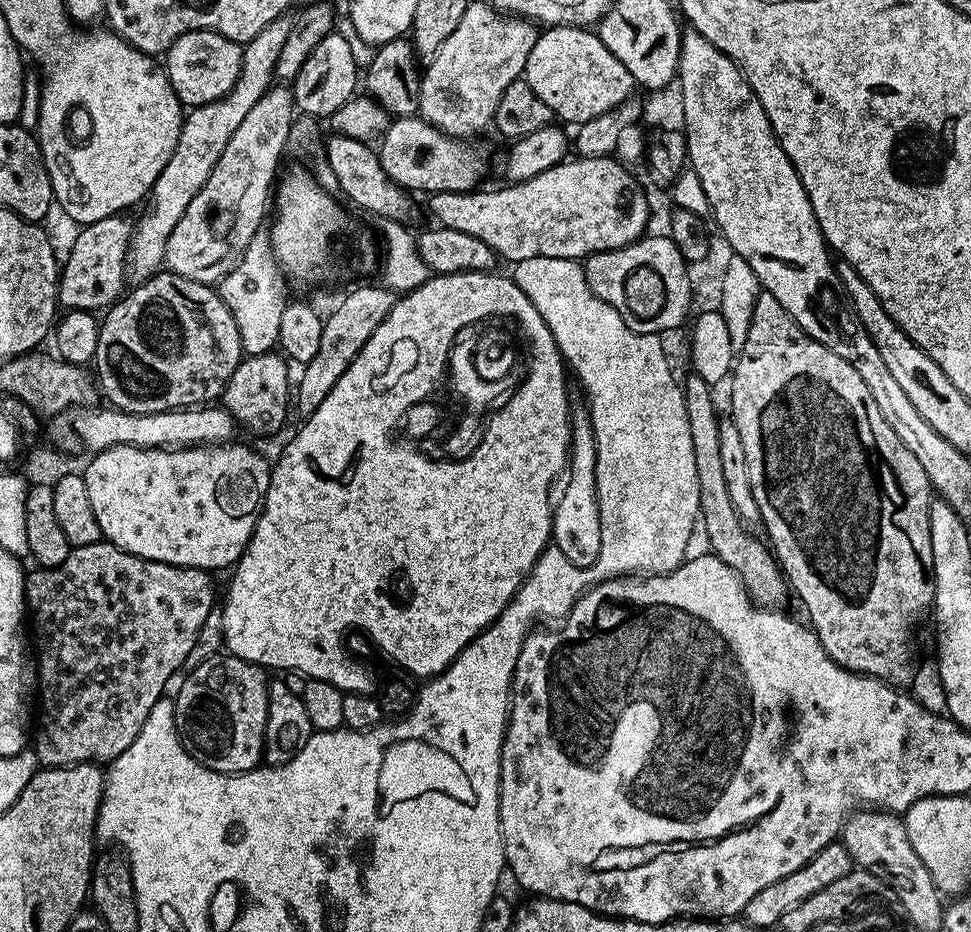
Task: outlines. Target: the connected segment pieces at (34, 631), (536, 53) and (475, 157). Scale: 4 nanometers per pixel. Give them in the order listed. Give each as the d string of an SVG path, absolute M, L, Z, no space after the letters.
M107 542L73 547L57 568L40 568L29 571L24 581L24 602L27 615L30 617L30 636L36 639L34 660L38 665L38 688L44 691L44 701L40 704L40 725L34 728L34 748L36 756L44 766L71 766L93 762L111 762L116 760L138 738L144 729L144 723L153 715L156 703L168 684L168 679L175 672L179 673L187 654L194 647L199 631L207 616L214 609L212 603L212 580L202 568L183 568L177 564L163 564L157 560L147 560L130 554L118 546Z
M575 24L548 26L537 35L522 79L550 106L553 117L579 126L616 108L633 95L630 70L600 40L595 31Z
M419 115L401 116L393 119L382 133L379 141L378 155L382 162L382 170L399 188L409 193L425 192L471 192L477 187L476 184L484 176L484 156L478 149L464 138L448 136L442 130L435 128L433 124L427 124Z

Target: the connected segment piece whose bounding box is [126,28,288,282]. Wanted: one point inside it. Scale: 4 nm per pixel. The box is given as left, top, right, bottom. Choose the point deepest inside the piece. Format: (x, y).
(207, 128)

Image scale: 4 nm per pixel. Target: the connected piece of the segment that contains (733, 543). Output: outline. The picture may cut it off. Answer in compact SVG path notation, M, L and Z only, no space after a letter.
M697 374L682 380L684 401L686 402L686 418L690 422L690 442L694 442L694 466L698 474L698 494L700 495L700 514L706 524L706 533L712 543L711 551L719 556L730 570L740 575L740 581L749 596L762 608L783 609L790 597L790 585L784 578L775 555L763 539L755 540L750 533L744 532L746 525L734 510L734 502L730 502L730 494L726 490L726 478L722 478L722 457L718 438L720 437L720 421L716 416L716 404L712 401L713 385L707 384Z

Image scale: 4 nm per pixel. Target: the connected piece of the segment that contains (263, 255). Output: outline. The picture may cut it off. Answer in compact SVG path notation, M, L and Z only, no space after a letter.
M257 234L252 239L243 258L219 281L220 297L222 302L226 302L230 314L234 314L240 341L248 356L261 356L279 345L278 326L282 322L282 310L286 303L284 284L286 277L276 263L269 237L264 234Z

